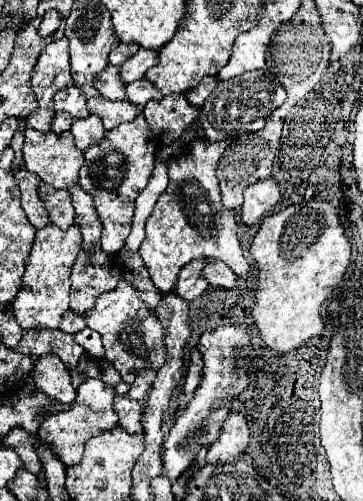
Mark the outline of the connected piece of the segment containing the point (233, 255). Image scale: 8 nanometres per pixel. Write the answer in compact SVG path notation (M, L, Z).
M199 137L167 161L169 185L159 195L153 213L147 217L145 241L139 247L143 265L149 271L153 285L161 293L169 293L181 267L199 257L229 259L229 267L239 271L239 277L247 277L251 269L235 233L235 211L229 211L221 205L219 179L215 171L225 147L225 141L213 143Z

